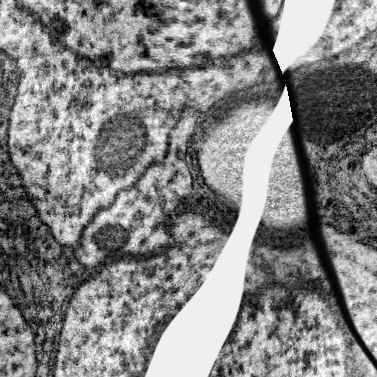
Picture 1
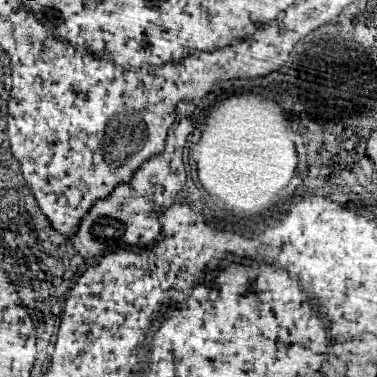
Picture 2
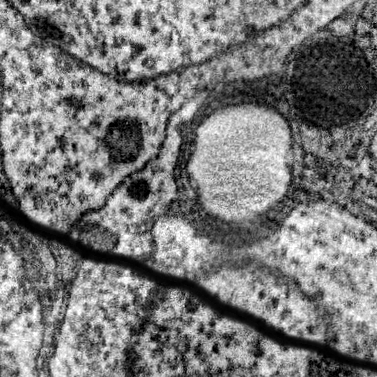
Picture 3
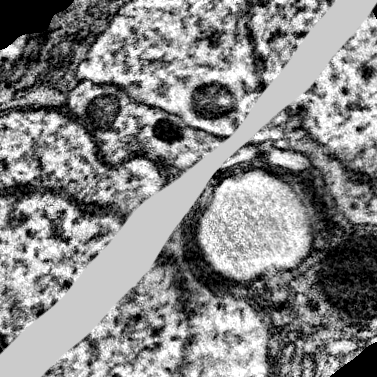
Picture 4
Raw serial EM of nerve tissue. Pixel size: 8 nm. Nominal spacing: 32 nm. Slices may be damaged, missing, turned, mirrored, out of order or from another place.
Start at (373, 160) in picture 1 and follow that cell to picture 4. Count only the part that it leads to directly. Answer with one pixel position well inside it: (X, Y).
(342, 347)

